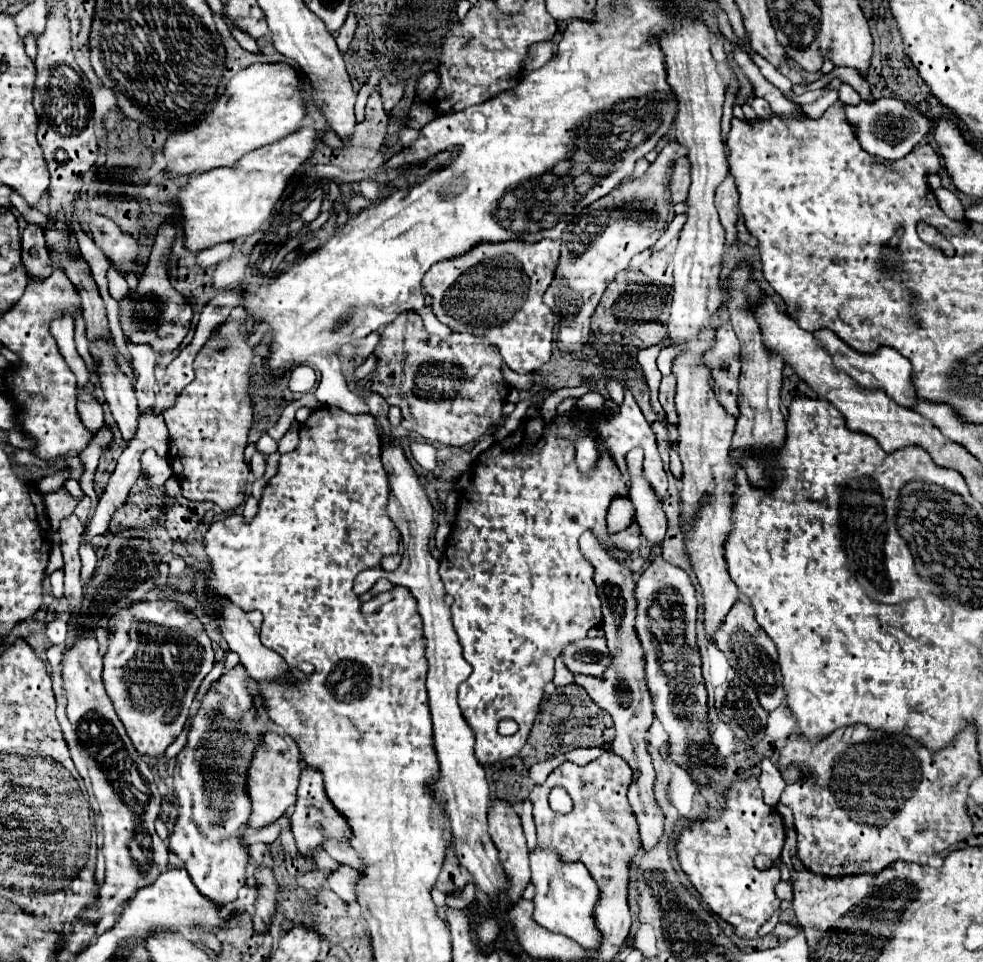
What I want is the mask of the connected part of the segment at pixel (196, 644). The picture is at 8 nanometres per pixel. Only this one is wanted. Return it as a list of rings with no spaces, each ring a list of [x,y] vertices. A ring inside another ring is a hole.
[[[158,599],[158,601],[142,601],[142,603],[134,603],[132,607],[126,607],[126,609],[120,609],[118,615],[114,619],[110,619],[110,625],[114,627],[112,633],[108,633],[108,653],[104,655],[104,685],[106,685],[106,693],[110,695],[112,699],[112,705],[128,733],[128,737],[132,739],[132,745],[134,749],[140,753],[140,755],[146,755],[146,757],[160,757],[166,747],[170,743],[174,743],[174,739],[182,733],[184,729],[184,723],[188,719],[188,713],[190,713],[190,707],[192,707],[192,701],[194,701],[194,695],[200,687],[200,683],[204,681],[204,677],[212,671],[214,667],[214,653],[212,653],[212,643],[208,639],[208,635],[204,633],[204,627],[202,623],[198,621],[198,617],[190,615],[188,611],[182,611],[174,601],[168,601],[168,599]]]

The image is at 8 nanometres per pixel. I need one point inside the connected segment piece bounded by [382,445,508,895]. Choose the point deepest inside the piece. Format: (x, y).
(462, 787)

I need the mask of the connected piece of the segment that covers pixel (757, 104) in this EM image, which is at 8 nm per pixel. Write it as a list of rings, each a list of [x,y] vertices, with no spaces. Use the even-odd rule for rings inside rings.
[[[756,97],[756,99],[752,101],[752,109],[756,111],[758,119],[768,119],[768,117],[772,117],[770,105],[768,105],[767,101],[764,101],[764,99],[760,99],[760,97]]]

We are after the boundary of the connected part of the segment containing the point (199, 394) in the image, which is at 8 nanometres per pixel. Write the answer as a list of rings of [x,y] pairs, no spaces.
[[[236,321],[220,325],[218,333],[196,355],[196,379],[178,395],[174,409],[163,414],[170,431],[168,463],[178,475],[182,495],[188,501],[210,501],[224,513],[234,511],[246,499],[250,469],[244,463],[244,449],[254,419],[248,395],[252,355],[248,335],[240,335]]]

